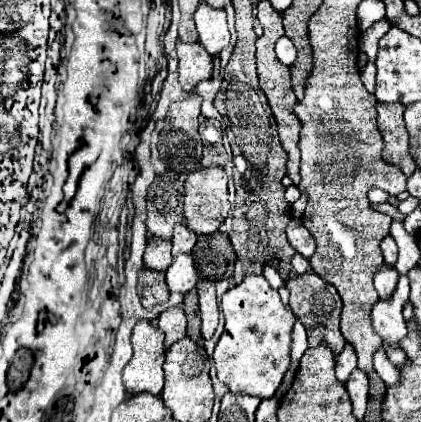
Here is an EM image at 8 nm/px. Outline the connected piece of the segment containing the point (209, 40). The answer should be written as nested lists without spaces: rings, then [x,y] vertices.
[[[199,3],[195,11],[195,23],[199,33],[199,43],[215,57],[229,45],[229,29],[225,19],[225,9],[215,9],[207,3]]]

